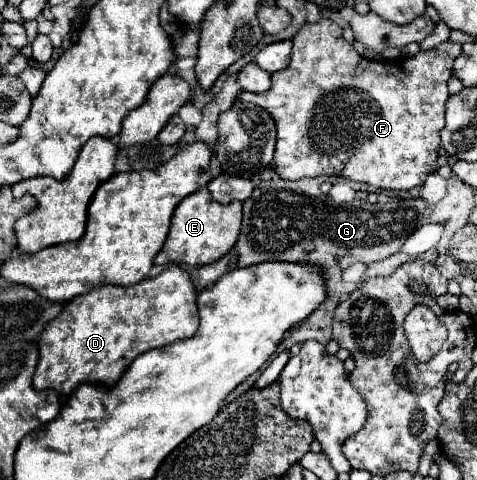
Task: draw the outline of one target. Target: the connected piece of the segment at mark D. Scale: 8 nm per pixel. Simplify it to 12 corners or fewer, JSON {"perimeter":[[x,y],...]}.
{"perimeter":[[181,265],[73,297],[39,341],[35,389],[113,385],[189,339]]}

